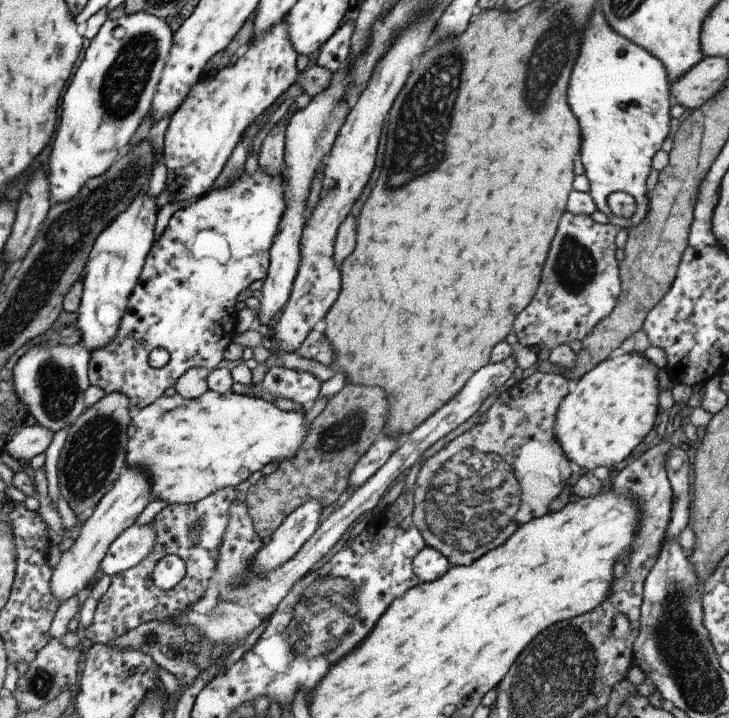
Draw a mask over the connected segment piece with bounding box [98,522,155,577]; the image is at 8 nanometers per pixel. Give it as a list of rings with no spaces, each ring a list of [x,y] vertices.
[[[135,522],[123,529],[119,536],[109,545],[105,556],[100,560],[99,568],[103,574],[118,575],[139,562],[150,551],[154,543],[155,533],[147,525],[137,525]]]

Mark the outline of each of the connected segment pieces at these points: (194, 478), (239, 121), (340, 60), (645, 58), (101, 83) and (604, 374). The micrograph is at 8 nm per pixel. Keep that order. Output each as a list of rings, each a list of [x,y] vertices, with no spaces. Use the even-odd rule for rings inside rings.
[[[211,389],[194,399],[183,398],[177,393],[161,395],[129,419],[124,464],[126,468],[134,467],[146,474],[153,501],[161,501],[164,505],[192,505],[219,489],[237,486],[268,462],[292,459],[305,433],[303,413],[280,411],[266,398],[238,395],[231,390],[216,393]]]
[[[285,18],[247,45],[244,55],[237,57],[234,64],[229,63],[210,77],[200,77],[172,112],[163,136],[164,189],[170,193],[168,203],[205,195],[246,128],[294,84],[298,73],[295,69],[297,53],[291,44]]]
[[[350,20],[339,25],[339,28],[318,48],[316,64],[334,73],[346,64],[350,51],[350,36],[353,26]]]
[[[599,5],[594,6],[583,29],[567,85],[567,104],[580,128],[578,153],[589,191],[584,193],[571,189],[567,211],[589,216],[598,210],[619,229],[634,227],[642,220],[647,212],[645,178],[651,168],[651,158],[661,148],[665,137],[672,134],[674,126],[669,115],[673,104],[669,87],[663,63],[615,32],[607,24]],[[613,192],[625,192],[633,197],[635,211],[628,218],[609,211],[606,200]]]
[[[118,5],[110,10],[105,17],[105,22],[101,24],[101,28],[97,31],[97,34],[89,42],[85,52],[83,52],[83,59],[79,62],[77,70],[73,72],[71,76],[71,82],[67,84],[67,90],[63,92],[63,98],[61,98],[61,114],[59,114],[59,126],[57,126],[57,134],[55,134],[55,140],[51,146],[49,157],[47,160],[48,183],[50,186],[50,204],[57,202],[65,202],[70,198],[73,198],[79,189],[94,176],[102,175],[110,166],[113,161],[116,161],[127,148],[129,148],[129,138],[133,134],[134,130],[138,127],[140,120],[150,112],[150,106],[152,98],[155,92],[155,87],[159,82],[161,76],[161,69],[164,67],[168,52],[172,45],[172,32],[169,29],[169,25],[165,23],[164,19],[147,14],[143,11],[137,11],[136,13],[125,12],[123,5]]]
[[[617,351],[570,384],[570,391],[559,403],[553,432],[574,469],[592,471],[597,466],[612,468],[613,464],[625,460],[649,430],[655,427],[655,418],[659,414],[657,370],[641,353]]]

